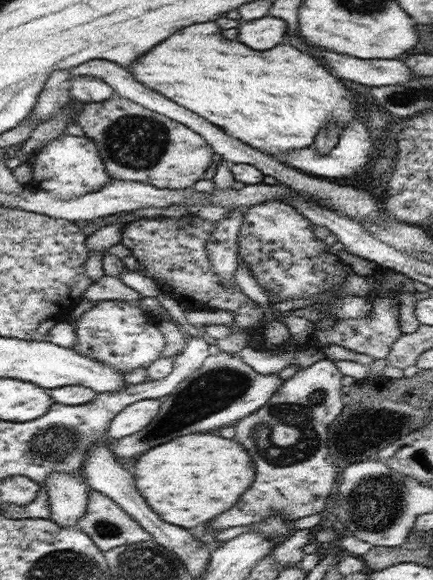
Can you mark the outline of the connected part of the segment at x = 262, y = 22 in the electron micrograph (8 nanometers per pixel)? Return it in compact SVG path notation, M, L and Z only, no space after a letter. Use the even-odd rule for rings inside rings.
M274 16L258 18L240 26L240 42L254 50L270 50L284 41L286 22Z

